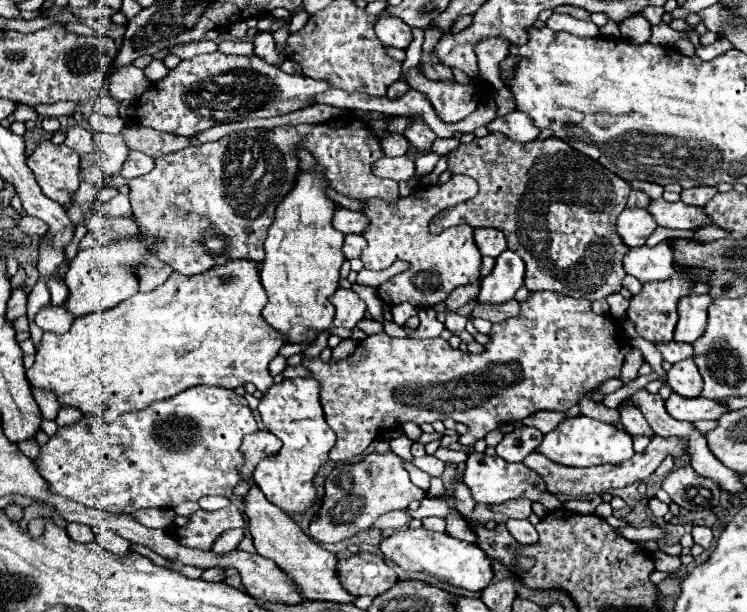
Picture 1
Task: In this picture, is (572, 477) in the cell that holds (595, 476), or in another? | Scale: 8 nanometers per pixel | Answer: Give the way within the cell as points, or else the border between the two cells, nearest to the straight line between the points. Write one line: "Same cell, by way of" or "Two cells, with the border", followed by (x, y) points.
Same cell, by way of (584, 472)

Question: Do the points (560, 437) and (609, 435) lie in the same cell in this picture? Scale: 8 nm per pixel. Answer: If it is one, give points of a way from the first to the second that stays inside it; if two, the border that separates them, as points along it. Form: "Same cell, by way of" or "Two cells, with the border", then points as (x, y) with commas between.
Same cell, by way of (584, 445)

